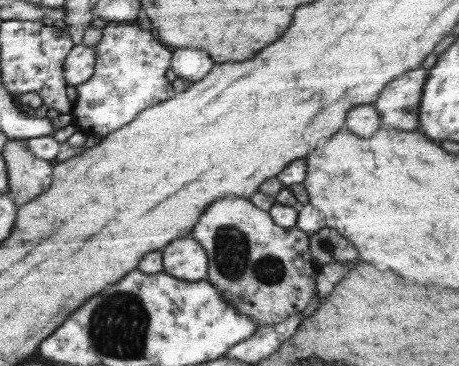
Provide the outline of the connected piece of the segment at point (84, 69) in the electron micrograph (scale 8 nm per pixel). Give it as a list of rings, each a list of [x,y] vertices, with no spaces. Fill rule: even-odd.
[[[84,43],[73,46],[64,62],[64,78],[68,86],[79,86],[87,82],[96,70],[97,48]]]

